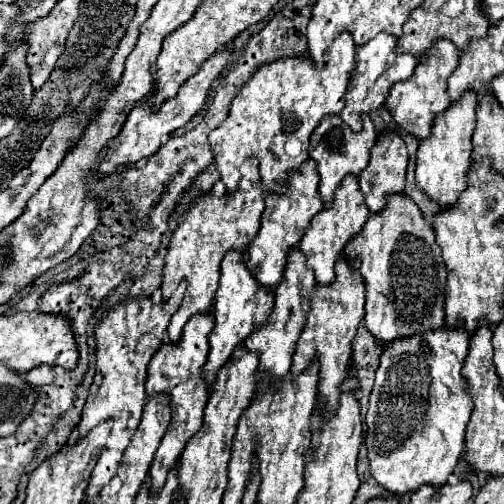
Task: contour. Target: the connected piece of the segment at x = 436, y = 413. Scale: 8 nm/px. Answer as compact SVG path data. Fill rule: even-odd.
M434 328L424 334L414 334L390 342L380 354L374 390L370 394L370 408L366 414L366 448L372 476L392 494L406 494L418 490L422 484L442 486L452 474L464 450L464 426L472 412L472 398L466 394L462 380L462 364L468 354L470 334L466 328Z

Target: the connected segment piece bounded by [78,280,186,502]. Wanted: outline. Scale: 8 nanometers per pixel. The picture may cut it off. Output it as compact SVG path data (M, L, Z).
M182 280L178 290L164 302L154 304L152 298L126 298L120 304L112 306L110 312L100 318L98 326L94 328L96 336L96 376L90 386L90 396L82 412L82 420L78 424L78 436L82 438L88 434L90 428L96 424L114 418L114 428L110 432L110 440L106 442L102 456L98 458L96 468L92 470L92 478L88 484L88 500L96 498L100 492L100 486L108 484L112 474L116 474L116 466L120 464L120 458L136 432L136 426L140 424L140 414L146 402L144 382L146 382L146 366L150 358L156 354L160 344L164 342L164 332L170 324L172 314L182 302L182 296L186 292L186 282Z

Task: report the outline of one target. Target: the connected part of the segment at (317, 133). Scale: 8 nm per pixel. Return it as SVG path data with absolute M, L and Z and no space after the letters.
M338 114L332 116L324 116L324 122L320 122L320 126L312 132L310 138L310 158L316 160L318 164L318 174L320 174L320 196L324 200L324 206L330 206L334 190L338 188L338 184L342 182L344 176L348 174L360 174L370 160L370 148L374 146L378 134L374 130L374 124L370 120L368 114L364 114L362 118L362 130L360 132L352 132L348 124L342 122L342 118Z

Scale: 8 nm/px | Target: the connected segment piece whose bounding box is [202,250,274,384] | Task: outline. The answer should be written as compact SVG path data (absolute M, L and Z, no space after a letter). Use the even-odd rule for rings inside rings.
M228 250L228 254L222 260L222 266L220 266L220 286L218 286L216 298L214 298L216 324L214 324L214 330L208 334L210 354L208 354L206 366L202 368L208 384L214 382L216 372L224 366L224 362L228 362L234 348L248 334L252 334L252 330L256 330L258 324L264 322L264 318L268 318L268 310L272 310L272 302L274 302L274 292L260 286L260 282L256 282L256 276L248 268L246 254L238 252L238 250Z

